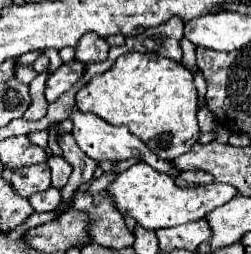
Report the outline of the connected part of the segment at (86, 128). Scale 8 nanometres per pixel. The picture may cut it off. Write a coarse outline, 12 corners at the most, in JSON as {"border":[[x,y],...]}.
{"border":[[73,109],[73,135],[95,161],[139,159],[177,177],[127,127]]}

